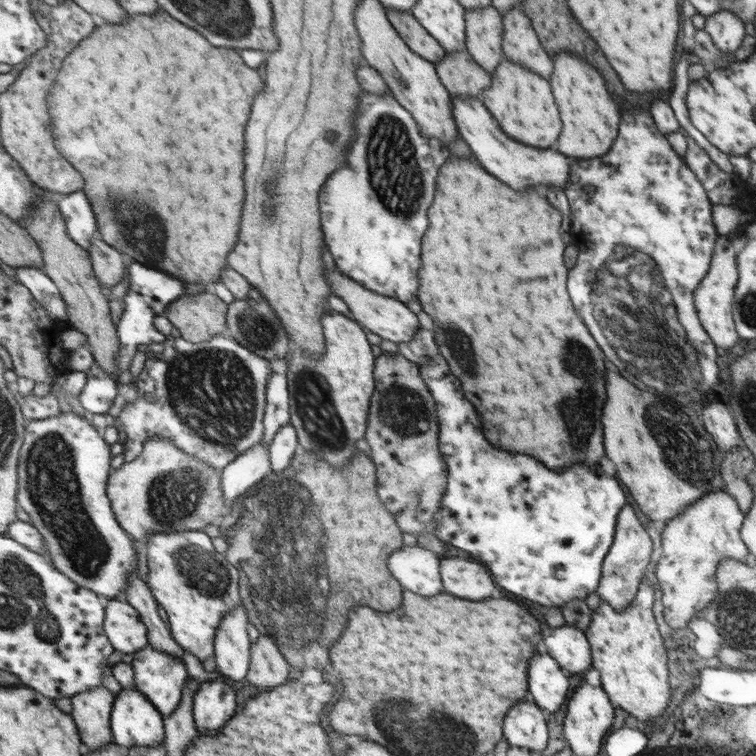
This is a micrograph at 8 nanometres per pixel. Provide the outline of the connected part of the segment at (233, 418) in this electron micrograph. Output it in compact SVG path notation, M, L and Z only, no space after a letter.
M219 336L209 342L191 343L183 337L175 340L176 356L171 360L155 360L148 356L140 371L138 385L141 391L155 395L155 402L139 399L137 403L126 403L115 418L115 426L125 429L127 439L123 443L125 462L133 462L144 452L145 442L153 437L171 439L185 452L198 457L201 462L225 470L236 458L252 446L264 440L264 418L268 405L268 382L274 373L271 362L249 350L241 341Z

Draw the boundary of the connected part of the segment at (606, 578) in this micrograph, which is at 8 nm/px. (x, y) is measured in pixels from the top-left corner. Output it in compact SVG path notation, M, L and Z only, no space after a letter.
M631 503L623 506L616 518L615 537L603 558L597 585L597 596L615 610L623 610L633 602L641 580L641 572L649 564L652 551L652 542L645 534L645 529L635 516L633 508L629 508L629 504Z

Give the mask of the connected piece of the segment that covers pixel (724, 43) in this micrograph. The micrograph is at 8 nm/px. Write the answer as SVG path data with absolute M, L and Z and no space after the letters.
M722 10L704 18L704 31L711 37L713 44L726 53L733 53L743 40L741 19L731 11Z

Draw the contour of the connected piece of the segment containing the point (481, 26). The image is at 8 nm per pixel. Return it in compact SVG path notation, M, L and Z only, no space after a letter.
M490 4L483 9L469 9L465 25L466 51L489 74L499 66L501 58L501 16Z

